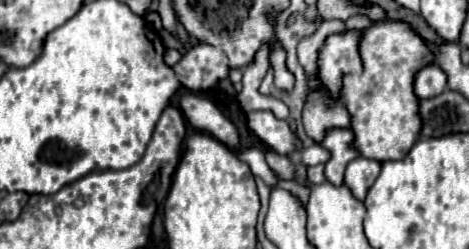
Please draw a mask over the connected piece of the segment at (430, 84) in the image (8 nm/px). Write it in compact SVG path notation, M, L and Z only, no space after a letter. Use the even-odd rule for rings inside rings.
M437 64L423 66L415 76L415 96L419 100L427 100L433 96L439 96L447 88L445 72Z

